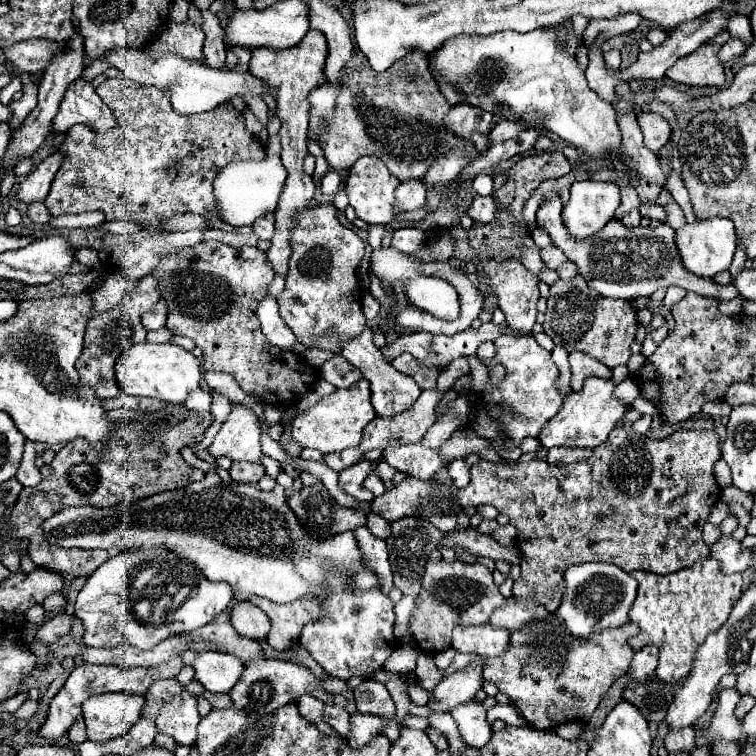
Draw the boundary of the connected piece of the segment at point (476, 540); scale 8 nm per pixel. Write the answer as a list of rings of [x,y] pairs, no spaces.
[[[467,529],[467,531],[453,531],[445,537],[445,547],[465,547],[471,551],[475,557],[489,557],[493,561],[507,561],[509,565],[519,565],[521,563],[521,551],[513,547],[503,547],[499,545],[493,537],[479,533],[477,529]]]

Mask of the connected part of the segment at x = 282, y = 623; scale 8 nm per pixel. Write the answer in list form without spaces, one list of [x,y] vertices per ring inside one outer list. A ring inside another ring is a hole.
[[[303,599],[289,605],[261,605],[253,601],[253,605],[261,607],[269,615],[271,631],[267,635],[267,643],[277,651],[289,649],[299,639],[305,623],[319,617],[319,603],[313,603],[313,599]]]

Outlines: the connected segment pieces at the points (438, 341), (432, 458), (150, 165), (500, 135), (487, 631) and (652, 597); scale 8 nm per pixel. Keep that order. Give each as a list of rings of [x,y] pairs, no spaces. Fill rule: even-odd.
[[[483,323],[479,329],[467,329],[453,337],[431,335],[431,333],[409,333],[395,339],[393,345],[405,345],[405,351],[421,359],[427,365],[441,369],[461,355],[473,355],[483,341],[495,341],[499,335],[509,331],[507,323]]]
[[[393,441],[385,451],[383,459],[395,467],[397,471],[403,471],[417,479],[427,479],[433,473],[439,471],[439,467],[445,467],[449,461],[439,457],[437,449],[427,449],[421,443],[397,443]]]
[[[105,79],[97,87],[97,93],[117,115],[117,127],[105,135],[93,135],[93,131],[89,131],[85,125],[69,129],[59,147],[63,163],[45,199],[45,207],[53,217],[65,213],[103,211],[107,221],[133,221],[149,231],[159,229],[163,221],[171,219],[175,213],[219,217],[217,199],[213,193],[213,179],[217,173],[233,161],[265,157],[261,143],[245,129],[243,115],[235,109],[217,107],[209,113],[179,115],[173,111],[168,92],[157,87],[129,85],[127,79]]]
[[[501,121],[497,123],[491,133],[489,133],[489,145],[495,145],[495,143],[503,143],[507,139],[513,139],[517,137],[525,127],[531,127],[533,123],[521,123],[521,121]]]
[[[489,623],[477,627],[455,627],[453,647],[459,653],[477,653],[485,659],[497,657],[509,647],[509,633],[505,629],[495,629]]]
[[[713,557],[697,561],[689,569],[681,569],[669,575],[655,575],[647,571],[631,571],[639,581],[637,599],[629,611],[631,621],[639,625],[639,635],[629,639],[629,645],[637,651],[645,645],[659,649],[657,677],[665,683],[681,683],[695,661],[695,653],[705,637],[717,631],[729,617],[733,605],[741,597],[741,573],[723,573],[721,565]]]

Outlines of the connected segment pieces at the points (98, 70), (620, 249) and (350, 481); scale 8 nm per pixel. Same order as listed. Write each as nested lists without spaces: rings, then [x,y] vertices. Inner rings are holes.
[[[99,59],[99,63],[91,63],[89,67],[85,67],[85,69],[83,69],[83,73],[81,73],[81,79],[85,77],[87,81],[93,81],[97,75],[105,73],[107,69],[109,69],[109,65],[107,65],[107,63],[103,63],[103,61]]]
[[[559,195],[549,197],[541,205],[541,209],[537,211],[537,223],[549,233],[553,245],[557,245],[569,257],[569,261],[577,263],[583,279],[605,297],[615,297],[615,299],[649,297],[657,289],[667,289],[671,285],[679,285],[687,291],[713,297],[719,301],[731,301],[739,297],[739,291],[733,285],[723,287],[717,285],[713,279],[701,279],[685,269],[679,249],[675,245],[675,231],[667,223],[659,223],[657,227],[639,225],[631,229],[625,227],[621,221],[611,221],[597,235],[591,235],[589,239],[575,243],[575,239],[569,237],[563,225]]]
[[[363,459],[363,461],[359,461],[359,463],[355,463],[355,465],[347,467],[347,469],[343,469],[343,471],[339,473],[339,487],[341,487],[345,493],[355,495],[359,501],[371,501],[373,495],[371,495],[369,491],[363,491],[363,489],[361,489],[361,483],[365,481],[367,473],[373,471],[373,467],[375,467],[375,465],[373,465],[371,461]]]

